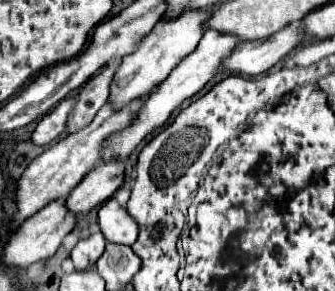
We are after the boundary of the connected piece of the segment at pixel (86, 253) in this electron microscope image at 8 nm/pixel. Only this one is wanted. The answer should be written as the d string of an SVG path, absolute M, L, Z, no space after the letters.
M101 232L91 234L91 236L83 238L83 240L79 240L75 244L73 252L71 252L71 260L75 264L75 270L91 268L99 260L99 256L103 254L105 244L107 244L107 240L105 240L105 236Z

